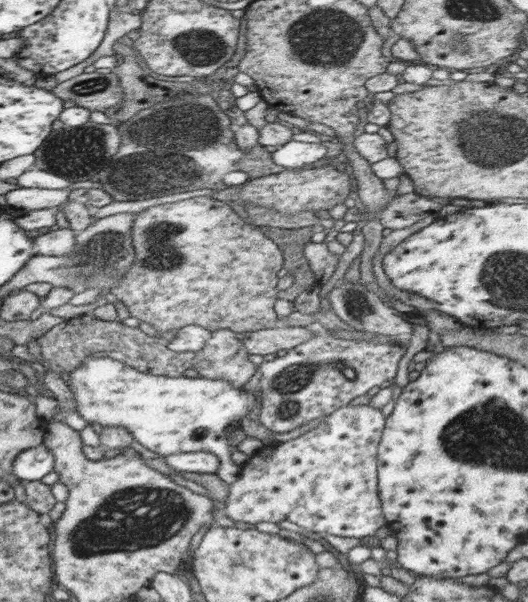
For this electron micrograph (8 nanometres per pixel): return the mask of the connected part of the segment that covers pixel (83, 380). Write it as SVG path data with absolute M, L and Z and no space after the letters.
M107 354L91 355L69 375L68 387L76 400L77 413L88 425L97 423L102 427L125 428L132 433L137 442L161 456L183 452L211 452L219 457L220 468L217 475L227 484L235 482L240 476L240 467L233 464L232 445L227 437L228 430L257 406L257 398L243 390L243 386L233 388L231 382L223 378L193 376L193 372L181 377L165 377L136 371L126 363L114 360Z

